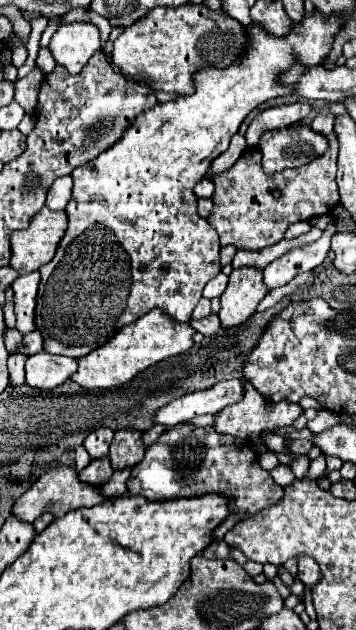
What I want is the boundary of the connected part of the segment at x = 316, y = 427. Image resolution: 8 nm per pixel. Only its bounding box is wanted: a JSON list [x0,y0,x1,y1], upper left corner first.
[307,410,339,432]

